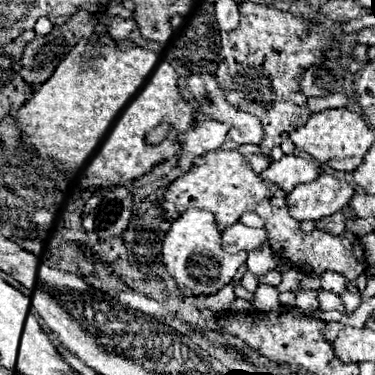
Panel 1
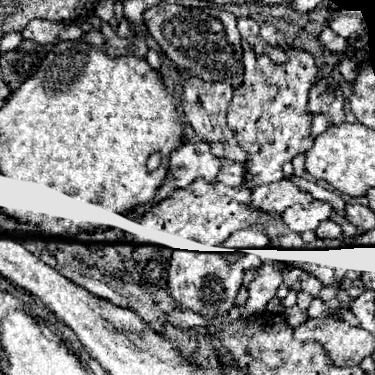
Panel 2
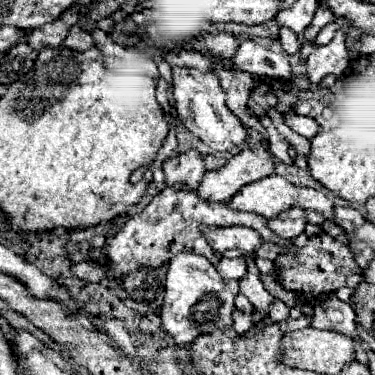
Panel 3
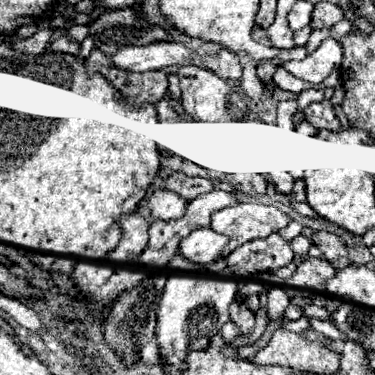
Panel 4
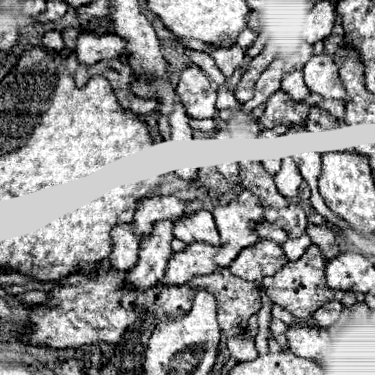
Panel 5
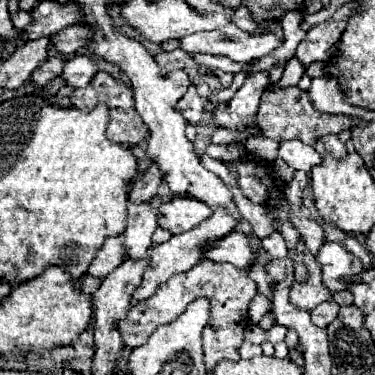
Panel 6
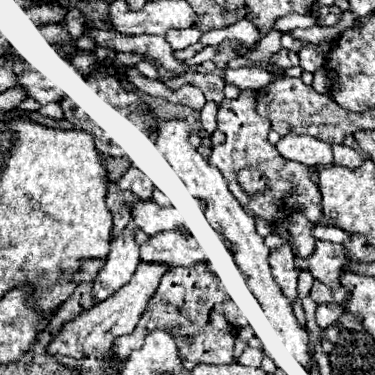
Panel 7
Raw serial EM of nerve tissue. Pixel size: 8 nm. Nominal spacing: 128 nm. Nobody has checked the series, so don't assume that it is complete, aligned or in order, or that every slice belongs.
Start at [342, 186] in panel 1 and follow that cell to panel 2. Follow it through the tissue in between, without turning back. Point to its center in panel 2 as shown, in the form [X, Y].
[299, 217]

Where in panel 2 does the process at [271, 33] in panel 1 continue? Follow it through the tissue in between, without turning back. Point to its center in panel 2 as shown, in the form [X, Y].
[271, 115]

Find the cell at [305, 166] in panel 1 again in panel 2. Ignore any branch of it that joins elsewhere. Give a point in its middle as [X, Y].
[273, 198]

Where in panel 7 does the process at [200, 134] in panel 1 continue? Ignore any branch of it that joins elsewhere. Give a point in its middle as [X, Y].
[122, 264]

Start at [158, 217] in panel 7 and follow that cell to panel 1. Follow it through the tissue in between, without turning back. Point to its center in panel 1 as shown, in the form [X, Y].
[238, 239]

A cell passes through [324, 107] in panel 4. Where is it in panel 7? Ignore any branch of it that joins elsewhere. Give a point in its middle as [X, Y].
[345, 156]

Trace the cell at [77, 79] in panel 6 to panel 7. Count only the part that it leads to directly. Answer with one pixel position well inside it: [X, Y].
[42, 86]

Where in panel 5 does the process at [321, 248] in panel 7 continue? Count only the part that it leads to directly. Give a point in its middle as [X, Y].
[351, 272]

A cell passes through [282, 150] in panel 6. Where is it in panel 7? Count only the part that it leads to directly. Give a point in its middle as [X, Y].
[310, 151]

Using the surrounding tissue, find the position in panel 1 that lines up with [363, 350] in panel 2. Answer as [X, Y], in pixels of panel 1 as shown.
[362, 355]

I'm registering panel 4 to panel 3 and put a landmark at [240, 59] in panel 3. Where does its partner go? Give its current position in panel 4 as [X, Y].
[240, 54]

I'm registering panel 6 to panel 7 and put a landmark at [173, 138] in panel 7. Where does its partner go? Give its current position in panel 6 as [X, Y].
[163, 145]

